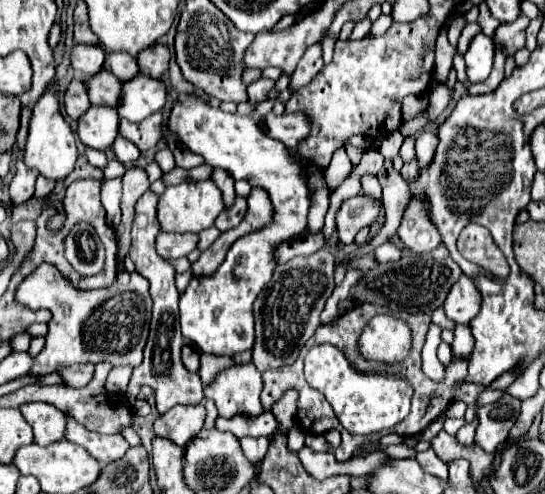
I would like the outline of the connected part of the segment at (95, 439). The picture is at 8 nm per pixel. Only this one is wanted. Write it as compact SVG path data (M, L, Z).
M67 416L65 438L71 440L73 444L83 446L101 464L107 464L107 462L113 462L115 458L121 458L129 448L127 440L121 434L107 436L107 434L91 432L71 416Z

